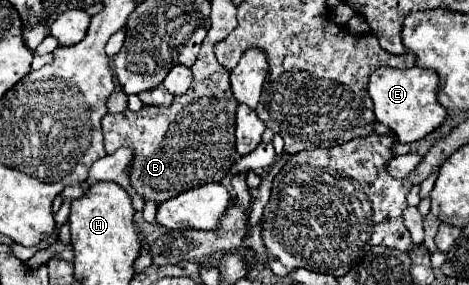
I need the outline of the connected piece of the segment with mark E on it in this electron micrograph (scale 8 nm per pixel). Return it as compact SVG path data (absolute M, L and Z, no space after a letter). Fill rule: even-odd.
M379 67L369 77L369 97L375 105L375 119L395 131L399 143L413 143L433 129L437 129L447 111L437 101L437 83L439 77L431 69L411 67L411 69L393 69L393 67Z

